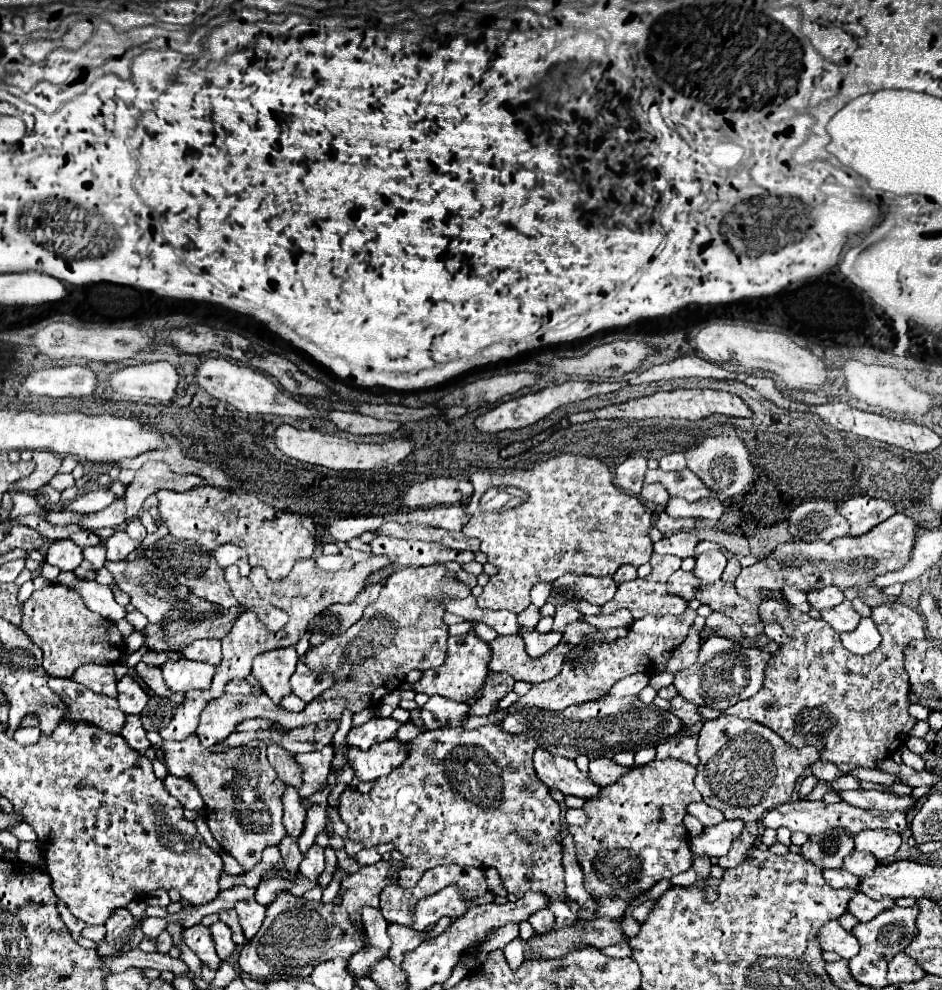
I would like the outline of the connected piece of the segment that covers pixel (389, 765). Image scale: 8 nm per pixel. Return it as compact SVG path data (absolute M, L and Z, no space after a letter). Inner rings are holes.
M398 740L374 744L374 748L366 752L348 746L348 766L362 782L372 782L380 776L386 776L386 772L392 772L394 766L402 764L402 756L406 756L404 746L406 744Z

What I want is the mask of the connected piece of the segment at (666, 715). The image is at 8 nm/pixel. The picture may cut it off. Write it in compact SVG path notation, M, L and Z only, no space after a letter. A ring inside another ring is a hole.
M632 680L616 682L612 690L600 700L570 706L560 712L508 714L500 726L510 734L530 734L548 752L570 760L576 760L580 754L586 754L588 758L610 758L622 750L638 752L648 744L658 744L666 738L680 734L682 730L680 720L672 712L660 710L654 704L642 704L632 692Z

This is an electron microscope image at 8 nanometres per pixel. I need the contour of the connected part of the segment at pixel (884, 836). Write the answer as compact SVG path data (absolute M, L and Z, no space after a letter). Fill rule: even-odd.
M860 832L854 838L854 846L858 852L870 852L874 854L880 862L894 856L894 852L900 848L902 838L896 832Z

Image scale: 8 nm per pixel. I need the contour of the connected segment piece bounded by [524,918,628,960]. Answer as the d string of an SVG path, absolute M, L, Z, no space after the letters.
M578 920L574 926L554 930L546 936L534 936L524 942L524 960L556 960L574 948L606 948L610 944L628 942L620 932L618 920Z

